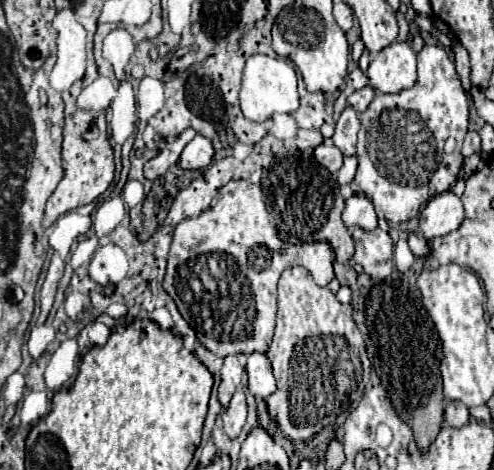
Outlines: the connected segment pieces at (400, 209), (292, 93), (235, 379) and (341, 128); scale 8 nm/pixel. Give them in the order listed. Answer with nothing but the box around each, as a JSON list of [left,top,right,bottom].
[[351,44,467,224],[241,54,299,122],[219,356,243,410],[333,106,359,156]]

